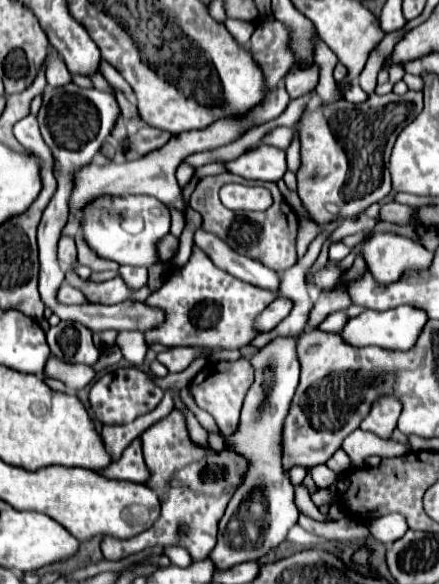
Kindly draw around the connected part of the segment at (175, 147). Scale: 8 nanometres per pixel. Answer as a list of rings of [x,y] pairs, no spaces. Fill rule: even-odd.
[[[281,82],[279,88],[275,92],[271,92],[269,98],[261,106],[257,106],[249,114],[249,118],[245,118],[245,120],[231,120],[229,118],[229,120],[215,122],[213,126],[209,126],[205,130],[195,130],[195,132],[185,132],[185,134],[173,136],[165,146],[161,146],[161,148],[157,148],[157,150],[153,150],[153,152],[149,152],[141,158],[133,158],[133,160],[108,160],[101,153],[97,154],[97,161],[83,166],[75,176],[75,188],[73,188],[73,194],[71,194],[71,200],[69,200],[71,214],[75,214],[87,202],[95,200],[101,194],[147,194],[147,196],[155,196],[157,200],[161,200],[169,208],[177,208],[185,216],[187,214],[187,202],[185,202],[185,196],[181,194],[183,190],[179,188],[179,182],[175,178],[175,170],[181,164],[181,160],[185,160],[189,154],[197,152],[197,150],[213,150],[217,146],[233,142],[247,128],[277,118],[285,110],[285,106],[287,106],[287,92],[285,92],[285,86]]]

